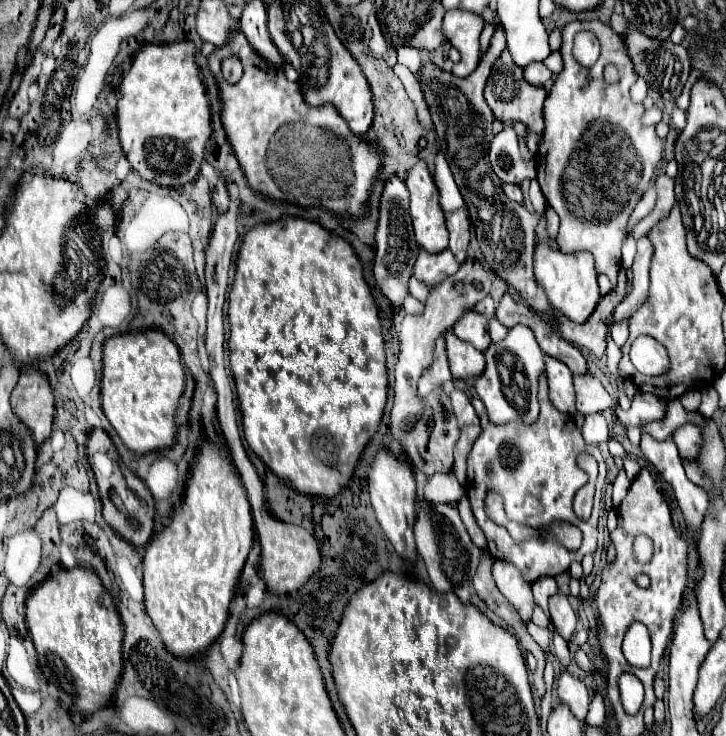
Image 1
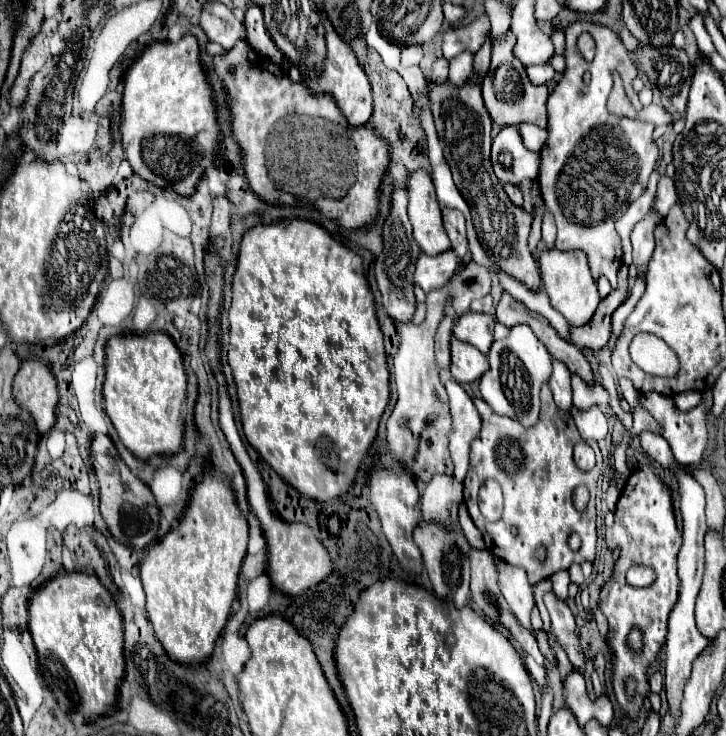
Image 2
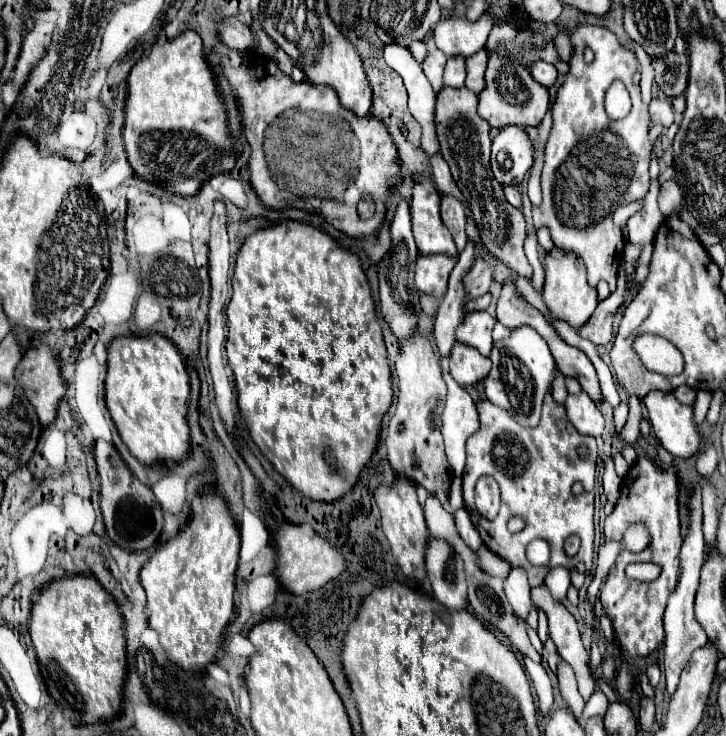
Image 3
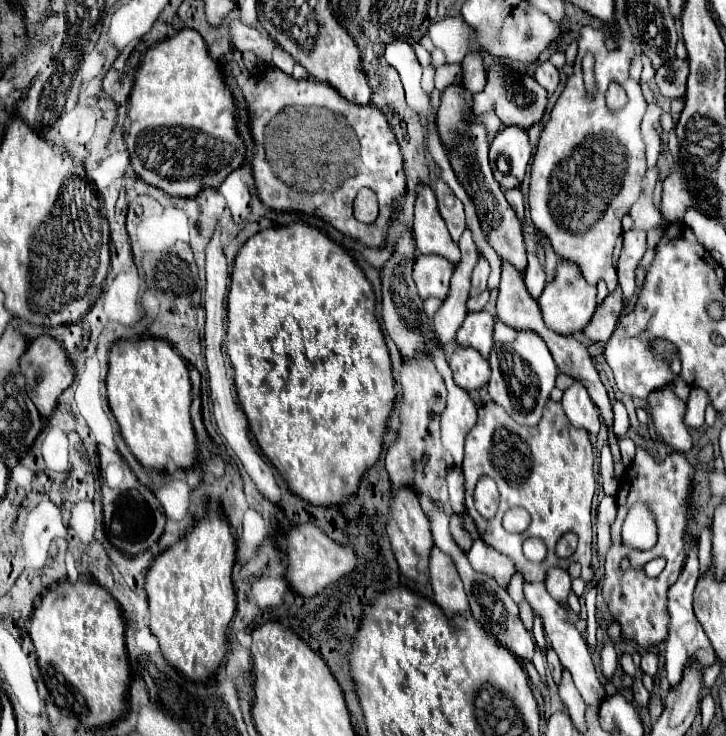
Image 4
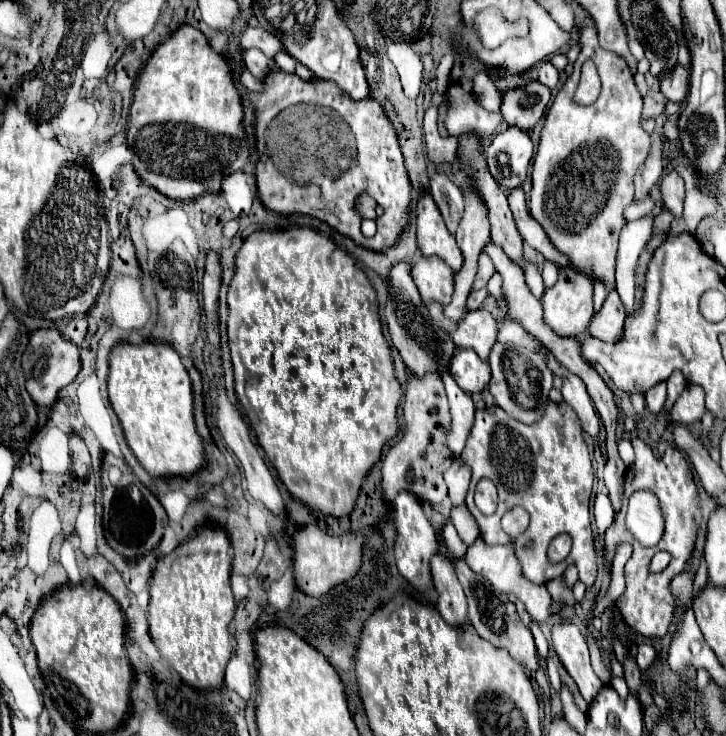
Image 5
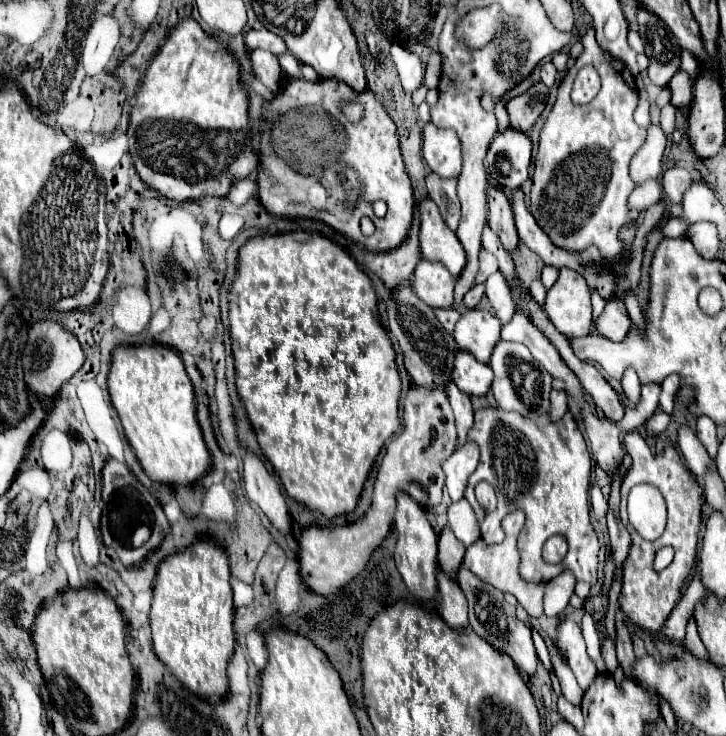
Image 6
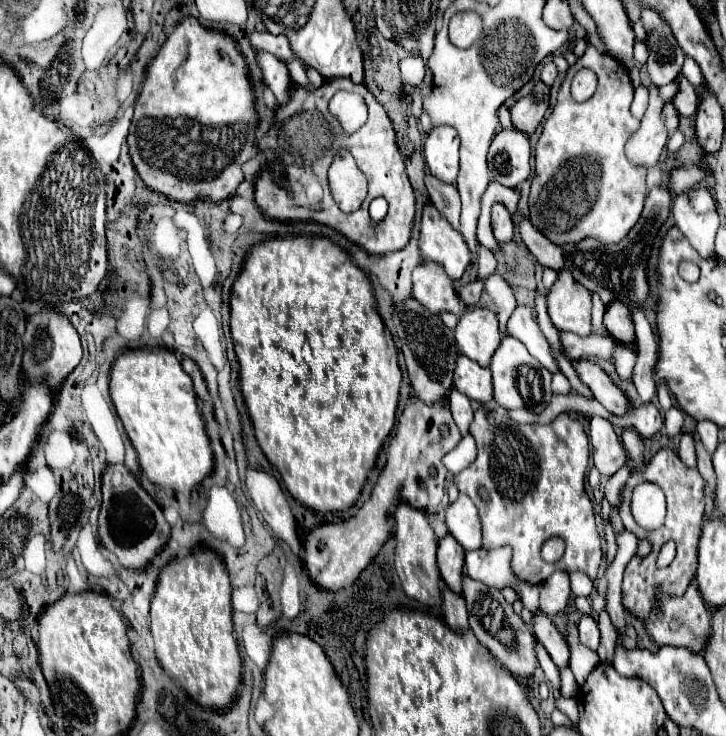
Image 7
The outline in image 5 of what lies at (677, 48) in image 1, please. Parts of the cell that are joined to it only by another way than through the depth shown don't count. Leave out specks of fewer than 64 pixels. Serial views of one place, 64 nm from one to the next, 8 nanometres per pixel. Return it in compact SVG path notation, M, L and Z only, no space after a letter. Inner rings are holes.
M678 64L672 72L668 72L668 76L664 76L664 80L660 80L660 88L670 102L680 104L688 96L688 82L690 82L690 72Z

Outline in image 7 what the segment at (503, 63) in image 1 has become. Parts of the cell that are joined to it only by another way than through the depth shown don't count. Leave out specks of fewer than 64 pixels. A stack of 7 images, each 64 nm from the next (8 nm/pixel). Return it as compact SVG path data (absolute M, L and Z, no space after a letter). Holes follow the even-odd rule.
M536 82L534 90L528 96L524 96L522 100L518 100L510 110L514 126L520 132L532 134L544 118L548 100L550 100L550 88L544 82Z

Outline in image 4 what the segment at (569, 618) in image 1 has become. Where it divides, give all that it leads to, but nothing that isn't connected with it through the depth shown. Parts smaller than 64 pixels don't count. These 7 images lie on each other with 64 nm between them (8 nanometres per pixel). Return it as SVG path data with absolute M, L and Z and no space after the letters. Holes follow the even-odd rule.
M524 582L524 598L526 602L532 606L534 614L538 614L544 622L544 632L546 632L546 638L550 640L552 648L556 650L562 666L572 674L572 680L578 688L578 692L582 694L584 702L588 708L596 708L600 704L600 698L604 696L604 686L596 674L596 668L594 668L594 662L592 662L592 656L588 652L588 646L584 642L584 638L580 636L580 632L576 630L576 626L568 620L568 614L566 610L548 594L546 586L544 584L532 584L532 582Z

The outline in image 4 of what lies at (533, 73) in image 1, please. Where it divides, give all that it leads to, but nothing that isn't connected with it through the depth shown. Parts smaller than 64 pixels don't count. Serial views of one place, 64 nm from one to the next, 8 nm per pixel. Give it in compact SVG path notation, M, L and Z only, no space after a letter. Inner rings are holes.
M542 62L538 68L536 68L536 74L534 74L536 82L542 84L542 88L546 88L548 92L554 92L558 82L560 82L560 76L558 76L558 70L550 64L550 62Z

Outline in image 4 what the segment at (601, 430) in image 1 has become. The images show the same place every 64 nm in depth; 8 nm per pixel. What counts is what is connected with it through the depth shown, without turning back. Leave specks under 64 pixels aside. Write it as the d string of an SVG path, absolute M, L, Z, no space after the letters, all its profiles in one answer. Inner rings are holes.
M574 380L574 384L564 390L562 406L576 428L584 428L590 434L598 434L598 430L602 426L600 412L592 404L586 388L578 380Z

